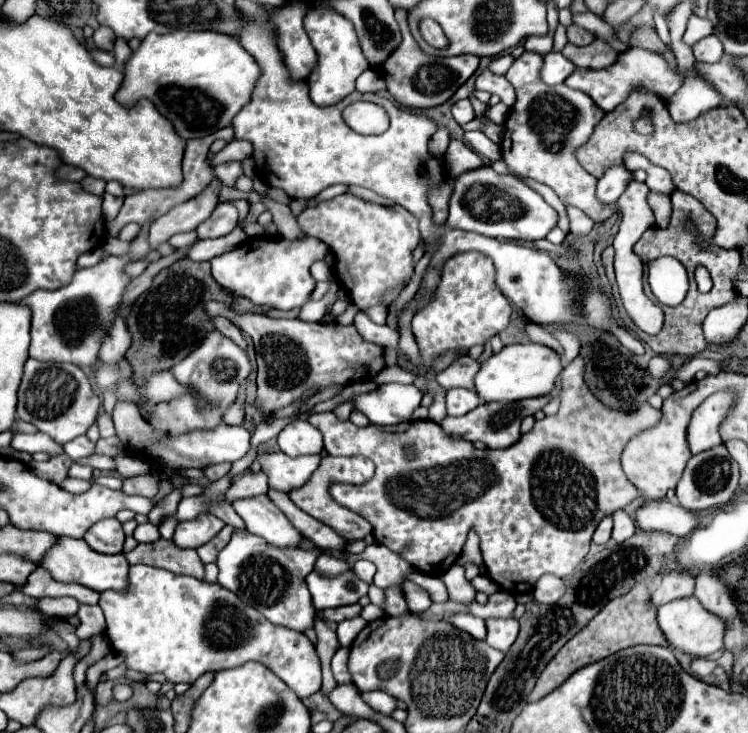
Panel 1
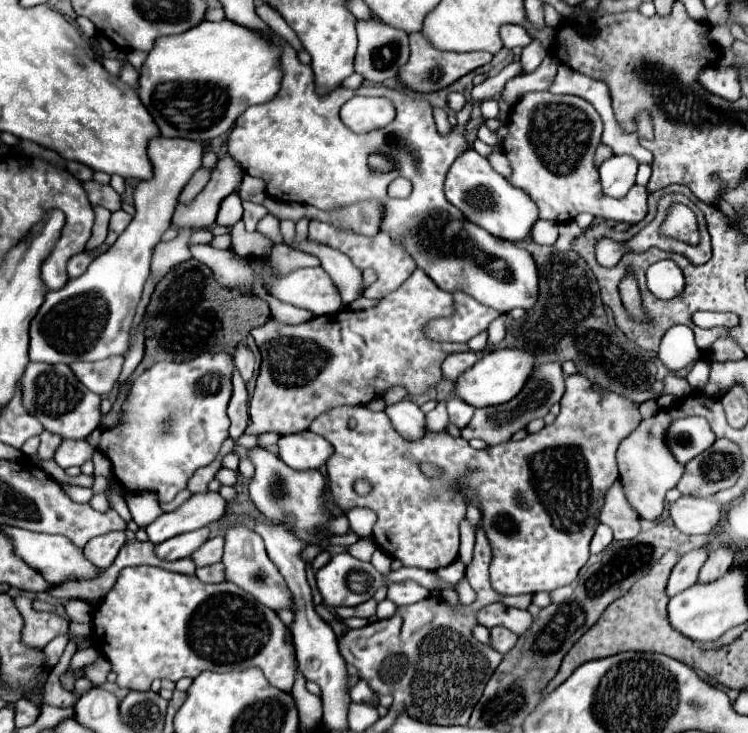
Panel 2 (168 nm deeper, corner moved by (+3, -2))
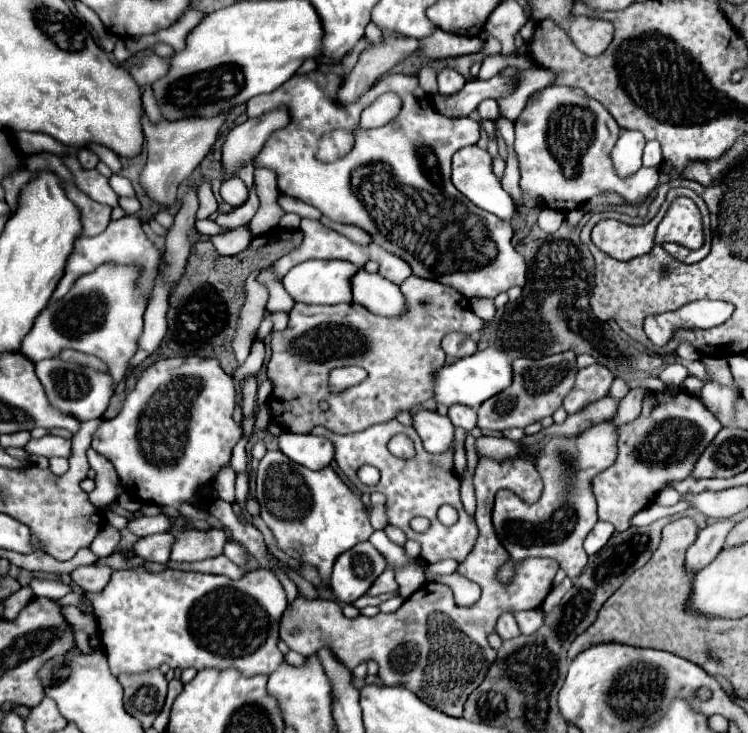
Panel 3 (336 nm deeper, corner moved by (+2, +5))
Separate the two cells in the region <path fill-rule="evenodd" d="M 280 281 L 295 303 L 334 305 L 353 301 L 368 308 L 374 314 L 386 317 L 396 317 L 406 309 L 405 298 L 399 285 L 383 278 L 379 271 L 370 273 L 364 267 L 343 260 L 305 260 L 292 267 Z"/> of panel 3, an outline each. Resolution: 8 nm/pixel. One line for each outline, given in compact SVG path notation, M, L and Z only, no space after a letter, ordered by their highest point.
M305 260L292 267L280 281L283 282L283 288L295 303L309 305L351 303L353 301L351 278L358 269L358 266L343 260Z
M364 267L352 275L353 302L361 304L380 316L396 317L405 312L406 303L399 285L386 280L378 272L367 272Z

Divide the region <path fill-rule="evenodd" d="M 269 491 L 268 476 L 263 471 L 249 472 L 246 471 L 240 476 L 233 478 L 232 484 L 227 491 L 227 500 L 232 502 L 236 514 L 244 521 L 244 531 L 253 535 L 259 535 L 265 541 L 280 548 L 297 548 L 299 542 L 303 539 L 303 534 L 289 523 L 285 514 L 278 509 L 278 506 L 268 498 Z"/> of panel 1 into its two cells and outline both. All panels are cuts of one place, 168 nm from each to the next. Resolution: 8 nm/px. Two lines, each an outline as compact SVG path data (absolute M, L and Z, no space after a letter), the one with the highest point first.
M263 470L256 473L246 471L242 477L236 476L233 478L232 484L230 484L227 491L227 500L233 502L244 497L267 494L268 491L268 476Z
M268 494L236 499L232 505L245 523L244 531L259 535L272 545L297 548L304 537L268 498Z

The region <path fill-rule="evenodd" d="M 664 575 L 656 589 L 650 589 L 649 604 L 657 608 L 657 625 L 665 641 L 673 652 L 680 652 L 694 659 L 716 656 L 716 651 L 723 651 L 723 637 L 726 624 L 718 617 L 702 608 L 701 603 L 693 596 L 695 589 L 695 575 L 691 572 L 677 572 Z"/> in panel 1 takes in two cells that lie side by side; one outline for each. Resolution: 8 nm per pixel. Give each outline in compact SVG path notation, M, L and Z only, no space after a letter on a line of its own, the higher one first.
M672 569L672 573L664 575L658 583L656 589L650 589L649 604L655 608L665 605L676 599L691 597L695 589L695 575L691 572L677 572Z
M683 597L670 601L657 608L657 625L665 641L673 652L680 652L694 659L716 656L716 651L723 651L723 637L726 633L726 624L718 617L702 608L701 603L695 598Z

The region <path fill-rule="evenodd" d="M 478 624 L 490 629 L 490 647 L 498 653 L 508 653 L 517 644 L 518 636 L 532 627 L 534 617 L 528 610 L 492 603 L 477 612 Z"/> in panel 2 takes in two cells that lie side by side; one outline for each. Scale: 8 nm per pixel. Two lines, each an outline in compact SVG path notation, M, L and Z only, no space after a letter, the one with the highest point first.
M492 603L477 612L478 624L491 629L495 626L503 626L513 631L518 636L524 635L532 627L534 617L528 610L505 606L504 603Z
M495 626L490 629L490 647L498 653L508 653L517 644L518 635L503 626Z

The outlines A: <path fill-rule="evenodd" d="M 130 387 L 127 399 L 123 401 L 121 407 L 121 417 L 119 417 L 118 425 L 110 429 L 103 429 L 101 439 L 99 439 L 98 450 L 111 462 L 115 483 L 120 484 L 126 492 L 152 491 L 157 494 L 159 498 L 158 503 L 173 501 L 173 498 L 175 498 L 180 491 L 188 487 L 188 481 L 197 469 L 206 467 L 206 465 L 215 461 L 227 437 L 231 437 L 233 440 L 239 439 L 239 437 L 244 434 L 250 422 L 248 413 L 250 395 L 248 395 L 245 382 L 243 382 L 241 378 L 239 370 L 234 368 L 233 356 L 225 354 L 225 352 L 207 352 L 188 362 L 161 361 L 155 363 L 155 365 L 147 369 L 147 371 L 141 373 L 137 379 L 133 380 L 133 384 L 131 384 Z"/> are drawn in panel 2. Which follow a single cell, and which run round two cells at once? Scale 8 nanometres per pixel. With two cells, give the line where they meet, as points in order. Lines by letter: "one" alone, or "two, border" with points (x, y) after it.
A: two, border (234, 368), (231, 372), (231, 395), (227, 404), (228, 433), (230, 436)

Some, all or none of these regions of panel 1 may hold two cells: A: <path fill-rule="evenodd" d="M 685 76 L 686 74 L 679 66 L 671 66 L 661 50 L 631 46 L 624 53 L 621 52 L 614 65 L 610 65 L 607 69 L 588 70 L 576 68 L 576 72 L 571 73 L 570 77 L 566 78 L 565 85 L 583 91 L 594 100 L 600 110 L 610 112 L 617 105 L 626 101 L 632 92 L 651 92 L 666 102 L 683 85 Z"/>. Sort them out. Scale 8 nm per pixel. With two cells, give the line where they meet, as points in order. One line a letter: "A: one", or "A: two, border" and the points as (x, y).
A: one

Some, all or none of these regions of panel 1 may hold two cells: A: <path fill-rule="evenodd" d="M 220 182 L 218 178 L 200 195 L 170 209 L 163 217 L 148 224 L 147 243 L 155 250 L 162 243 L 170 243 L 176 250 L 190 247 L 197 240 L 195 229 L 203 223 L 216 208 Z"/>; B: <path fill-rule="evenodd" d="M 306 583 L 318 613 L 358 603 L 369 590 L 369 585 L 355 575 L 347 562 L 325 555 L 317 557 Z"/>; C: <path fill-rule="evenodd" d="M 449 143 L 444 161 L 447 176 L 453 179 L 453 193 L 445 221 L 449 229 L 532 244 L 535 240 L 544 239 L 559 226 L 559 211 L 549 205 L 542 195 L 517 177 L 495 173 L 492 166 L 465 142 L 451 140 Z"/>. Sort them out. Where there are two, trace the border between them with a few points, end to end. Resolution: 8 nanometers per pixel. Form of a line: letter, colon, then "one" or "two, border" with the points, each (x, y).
A: two, border (194, 230), (178, 232), (166, 241)
B: two, border (314, 570), (329, 577), (337, 576), (348, 569), (350, 570)
C: two, border (487, 164), (462, 172), (453, 180)

